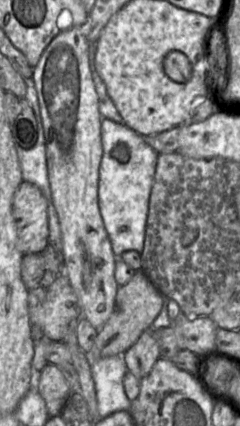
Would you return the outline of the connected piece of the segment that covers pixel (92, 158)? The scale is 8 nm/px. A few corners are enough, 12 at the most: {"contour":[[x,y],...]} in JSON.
{"contour":[[83,25],[43,51],[63,272],[99,330],[117,257],[98,204],[102,115]]}

